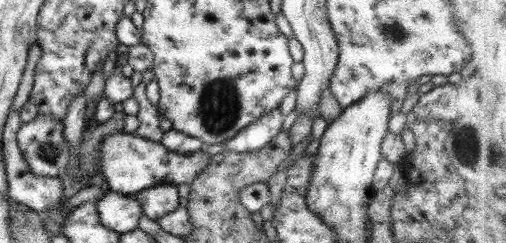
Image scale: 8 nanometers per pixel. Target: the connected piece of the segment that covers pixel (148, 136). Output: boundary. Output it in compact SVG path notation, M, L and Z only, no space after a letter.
M139 83L133 88L131 97L138 103L138 112L136 118L138 119L138 128L133 132L134 136L142 137L146 140L159 142L162 136L162 131L158 127L158 116L160 112L157 107L150 105L146 95L144 95L144 83Z

